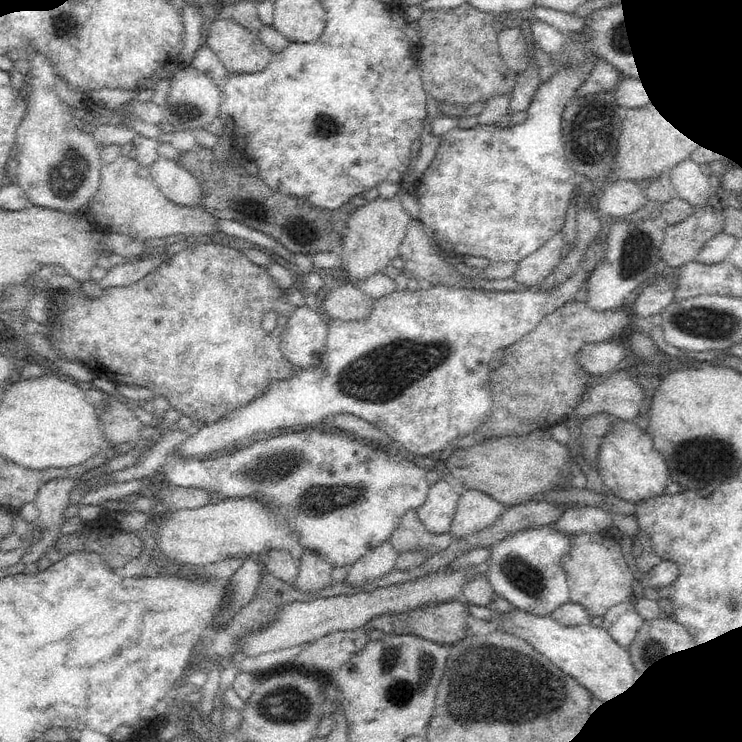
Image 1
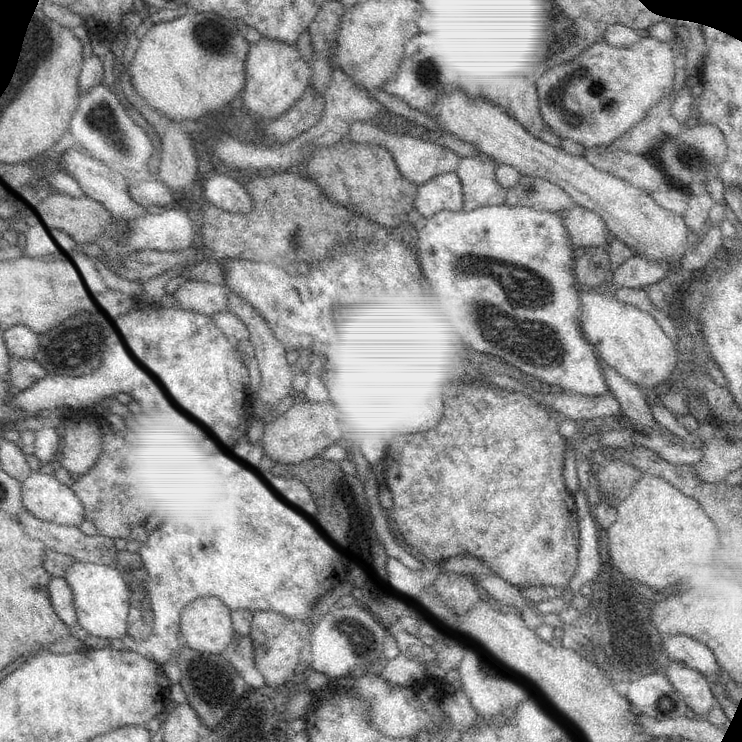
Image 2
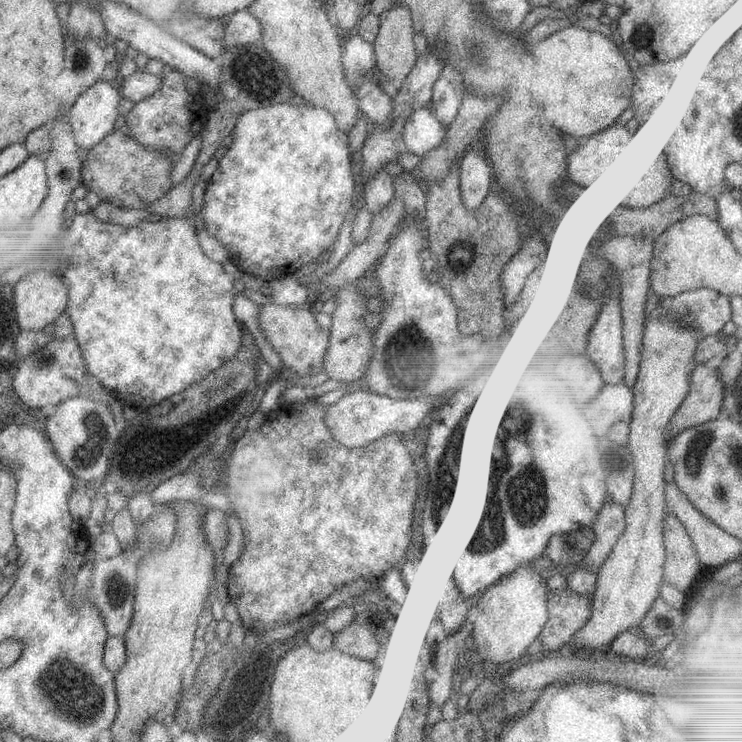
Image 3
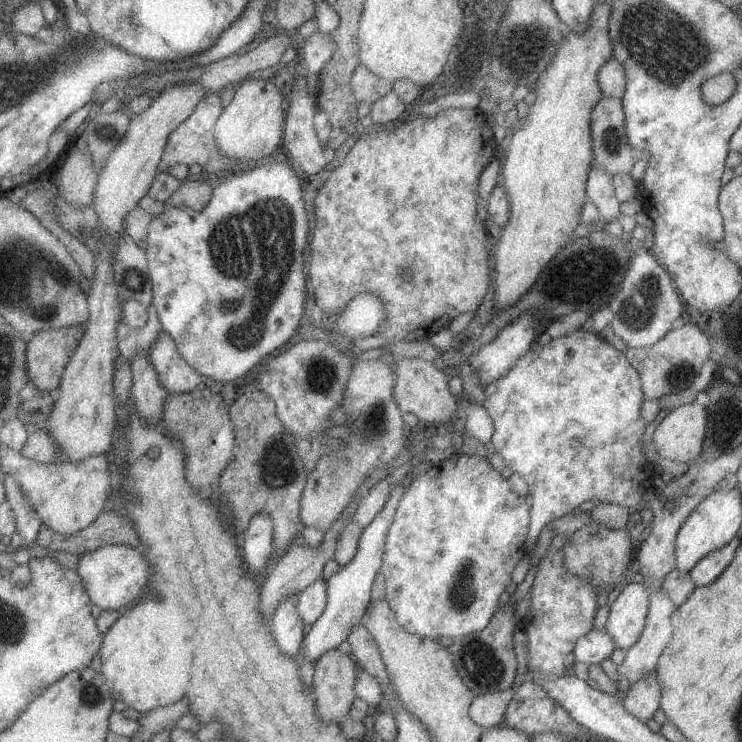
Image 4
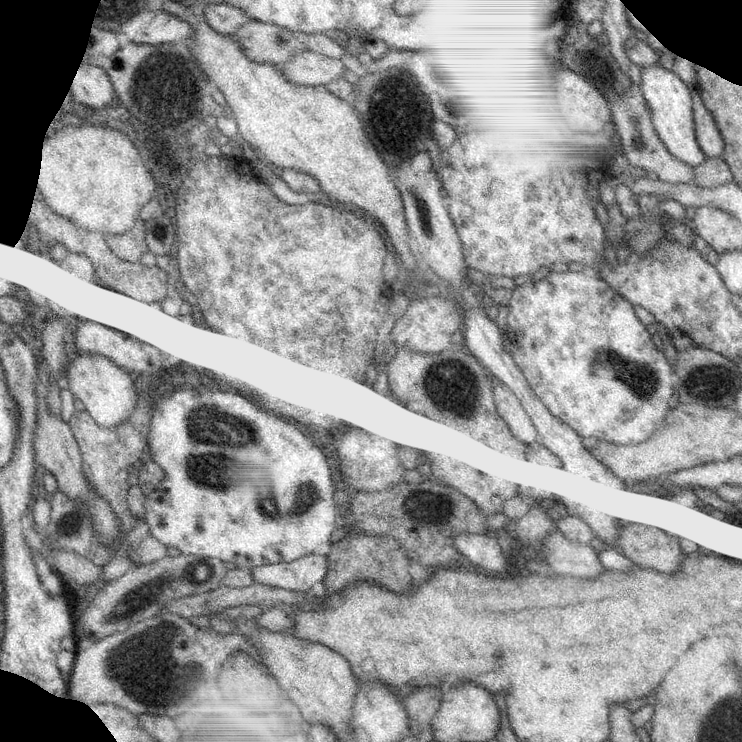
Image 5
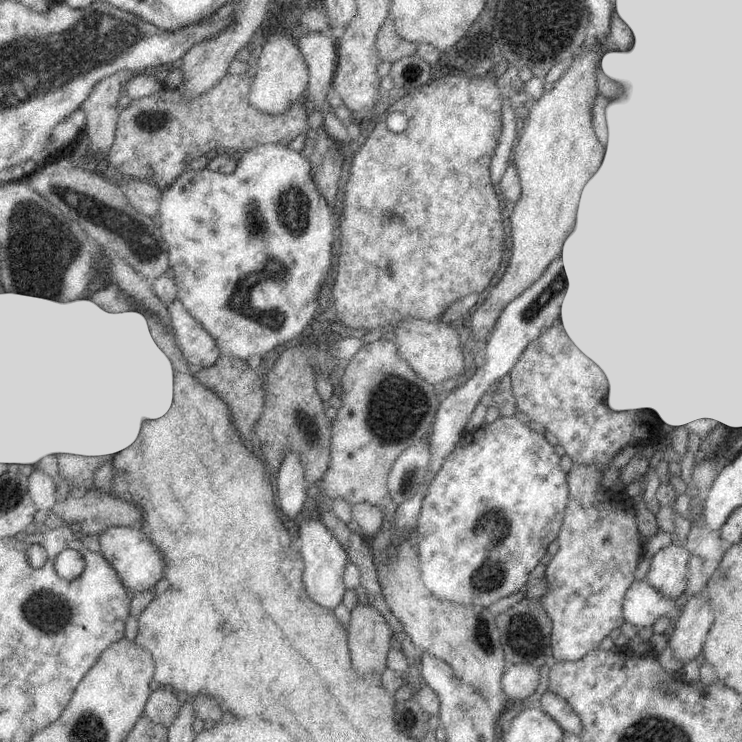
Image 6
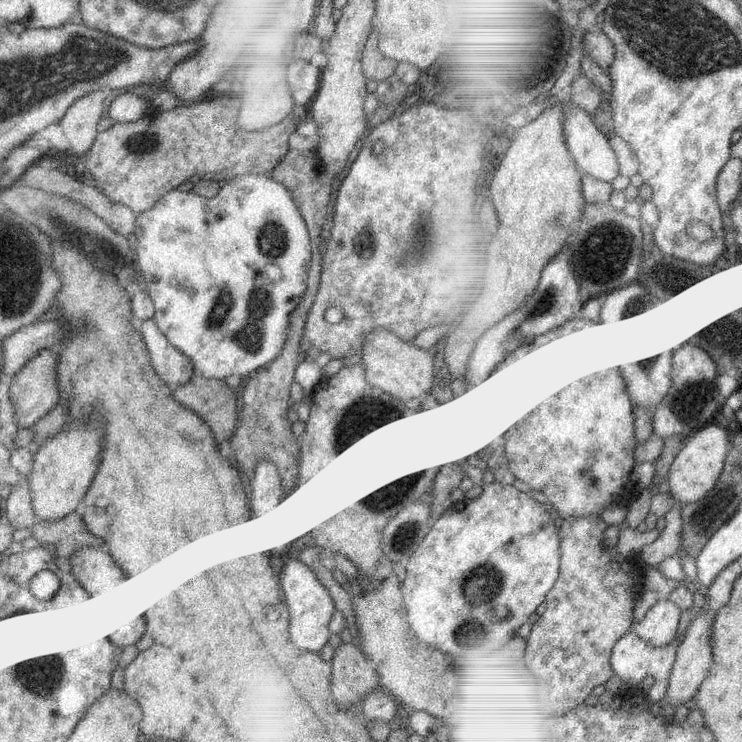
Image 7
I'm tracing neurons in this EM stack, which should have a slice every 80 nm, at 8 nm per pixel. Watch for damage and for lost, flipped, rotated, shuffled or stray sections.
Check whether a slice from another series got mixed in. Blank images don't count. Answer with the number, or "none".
none

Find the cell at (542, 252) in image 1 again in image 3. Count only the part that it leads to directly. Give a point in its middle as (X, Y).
(379, 190)

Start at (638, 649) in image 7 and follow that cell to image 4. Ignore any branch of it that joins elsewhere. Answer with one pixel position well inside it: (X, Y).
(598, 645)

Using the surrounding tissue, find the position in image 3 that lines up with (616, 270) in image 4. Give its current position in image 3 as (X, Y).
(113, 466)

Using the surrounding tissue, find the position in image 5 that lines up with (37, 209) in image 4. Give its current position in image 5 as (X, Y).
(103, 627)

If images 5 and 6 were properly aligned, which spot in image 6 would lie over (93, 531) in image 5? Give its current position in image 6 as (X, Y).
(141, 142)

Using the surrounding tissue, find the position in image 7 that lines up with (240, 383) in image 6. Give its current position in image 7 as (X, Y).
(216, 406)

